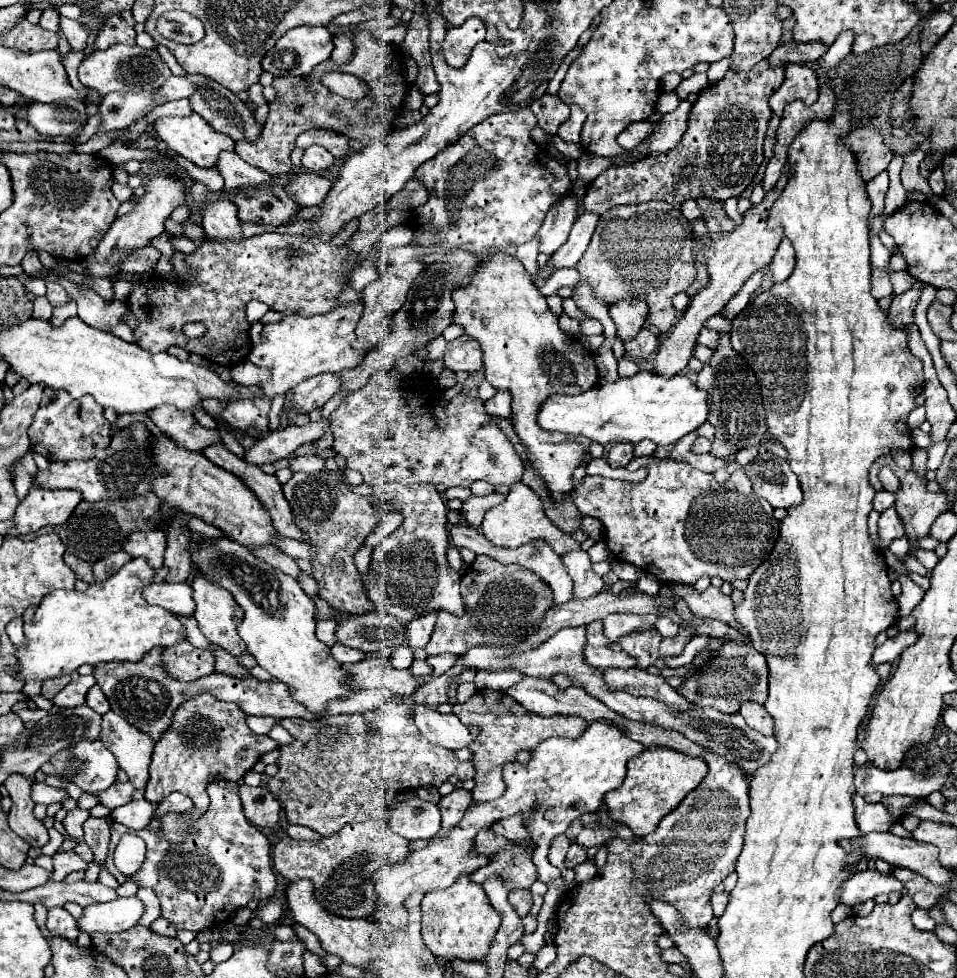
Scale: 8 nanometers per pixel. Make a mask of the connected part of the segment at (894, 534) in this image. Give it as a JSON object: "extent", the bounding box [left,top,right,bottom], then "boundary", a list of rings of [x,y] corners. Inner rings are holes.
{"extent":[878,507,904,549],"boundary":[[[894,507],[886,509],[878,521],[878,539],[880,539],[880,547],[888,549],[890,543],[898,537],[904,535],[904,527],[900,525],[900,517],[896,513]]]}

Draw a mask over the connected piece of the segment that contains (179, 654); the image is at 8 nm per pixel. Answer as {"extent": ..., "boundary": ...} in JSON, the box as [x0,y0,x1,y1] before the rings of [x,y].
{"extent":[164,641,214,681],"boundary":[[[180,641],[164,649],[164,663],[168,675],[178,681],[194,681],[214,671],[214,657],[210,651],[196,649],[188,641]]]}

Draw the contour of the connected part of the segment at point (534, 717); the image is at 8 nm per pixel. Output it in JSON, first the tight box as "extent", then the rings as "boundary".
{"extent":[454,691,588,801],"boundary":[[[476,691],[466,703],[454,705],[454,715],[464,725],[478,725],[480,735],[476,741],[470,745],[476,765],[476,787],[472,789],[472,799],[482,801],[488,797],[500,797],[504,793],[504,781],[500,777],[500,769],[504,763],[516,761],[516,751],[528,749],[534,751],[538,743],[542,743],[548,737],[568,737],[576,739],[580,737],[588,723],[582,717],[576,715],[552,715],[552,717],[542,717],[538,713],[532,713],[524,709],[518,701],[508,697],[504,691]]]}

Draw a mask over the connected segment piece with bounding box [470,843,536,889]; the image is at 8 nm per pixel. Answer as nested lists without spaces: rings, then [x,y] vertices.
[[[508,843],[506,849],[502,849],[494,857],[494,861],[490,861],[486,867],[480,867],[476,873],[470,875],[470,879],[476,883],[484,883],[490,877],[500,877],[508,883],[510,889],[530,889],[536,881],[536,867],[528,853]]]

